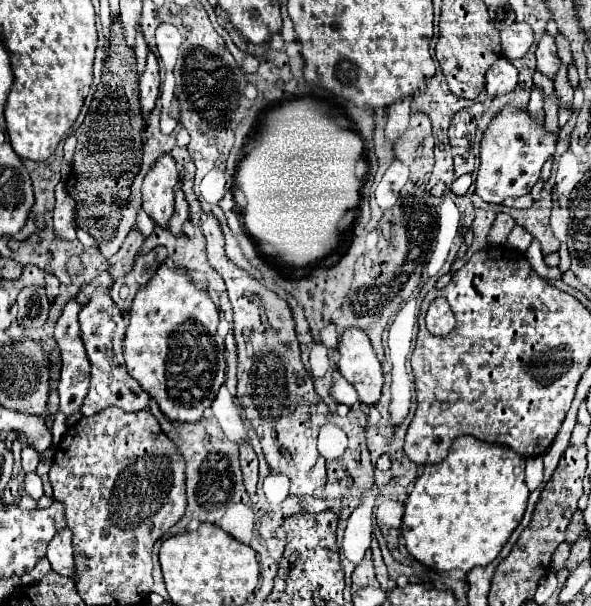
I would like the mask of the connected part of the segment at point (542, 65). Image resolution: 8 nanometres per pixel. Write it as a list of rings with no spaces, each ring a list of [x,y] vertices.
[[[545,33],[545,37],[537,45],[537,71],[549,79],[555,79],[559,67],[561,67],[561,61],[557,57],[555,39]]]

